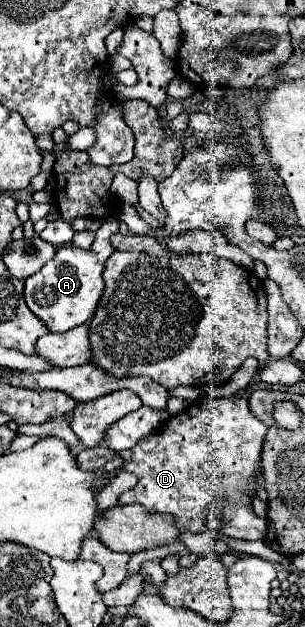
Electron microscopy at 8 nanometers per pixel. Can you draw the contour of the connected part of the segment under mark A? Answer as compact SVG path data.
M115 219L105 221L101 229L95 233L95 241L91 249L81 249L81 247L75 247L73 243L67 243L55 253L51 261L43 265L43 269L27 277L25 303L47 325L51 333L65 333L77 325L83 325L93 317L97 301L105 289L103 277L101 277L105 269L105 261L115 251L109 243L109 237L117 233L117 229L119 229L119 223Z

